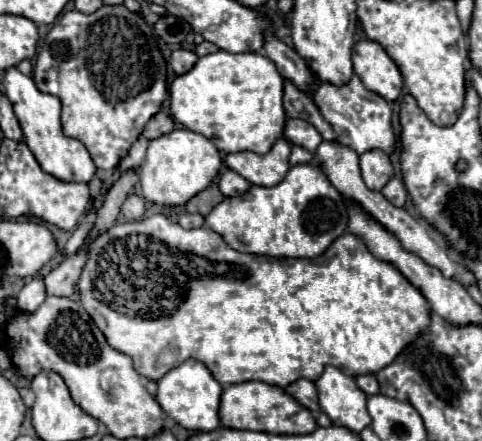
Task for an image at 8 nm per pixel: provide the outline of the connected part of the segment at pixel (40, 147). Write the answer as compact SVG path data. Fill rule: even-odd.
M18 68L4 70L2 84L6 88L6 96L14 106L14 114L20 120L20 128L24 132L26 146L32 150L36 160L40 162L40 168L64 182L90 182L96 174L96 166L86 150L86 146L80 140L68 138L62 132L60 126L60 110L62 102L46 92L40 92L32 80L32 76L24 76Z

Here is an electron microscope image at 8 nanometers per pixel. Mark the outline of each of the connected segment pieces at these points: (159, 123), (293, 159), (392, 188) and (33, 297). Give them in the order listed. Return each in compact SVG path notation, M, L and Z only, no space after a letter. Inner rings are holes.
M158 112L158 114L156 114L156 116L152 116L152 118L150 118L150 122L144 126L142 136L144 136L144 138L148 138L148 140L154 140L154 138L160 138L160 136L164 136L164 134L172 132L174 128L176 128L174 120L172 120L168 114Z
M292 146L292 156L290 156L290 164L304 164L304 162L310 162L314 156L308 154L308 150L304 150L302 146Z
M392 178L392 180L384 186L382 194L384 194L386 200L388 200L390 204L394 204L396 208L402 208L402 206L406 204L406 188L404 188L404 184L402 184L400 178Z
M44 276L32 278L20 292L18 296L18 310L32 314L40 308L40 304L46 300L46 286L44 286Z

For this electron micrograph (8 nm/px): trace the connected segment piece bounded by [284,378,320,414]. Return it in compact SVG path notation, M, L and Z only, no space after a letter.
M300 378L296 380L294 384L290 384L288 388L284 388L290 396L294 396L302 406L306 406L310 412L318 412L320 406L318 406L318 392L316 392L316 386L312 380L306 380L306 378Z

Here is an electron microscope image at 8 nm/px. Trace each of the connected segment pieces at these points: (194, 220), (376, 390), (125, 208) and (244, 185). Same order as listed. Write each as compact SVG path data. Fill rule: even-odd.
M182 214L182 216L178 218L178 222L180 222L184 228L200 228L200 226L204 226L206 218L204 218L202 214Z
M364 374L364 376L356 376L356 384L368 394L368 396L374 396L374 394L380 394L380 386L376 382L376 376L372 374Z
M130 194L122 204L122 216L126 220L140 220L144 210L146 210L146 202L144 202L144 198L140 198L136 194Z
M224 170L220 174L220 182L218 182L218 188L224 196L236 196L236 194L242 194L244 190L250 188L250 184L240 176L236 174L234 170Z

